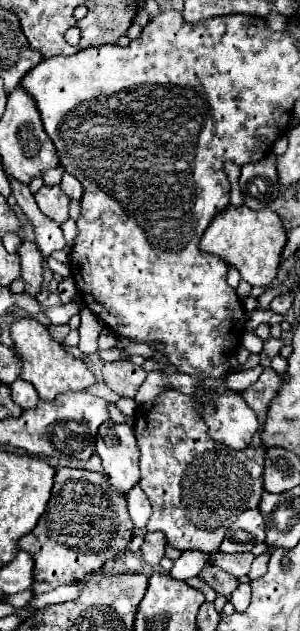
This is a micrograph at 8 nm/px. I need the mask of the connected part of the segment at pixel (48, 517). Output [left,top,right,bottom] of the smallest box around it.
[18,468,134,592]

